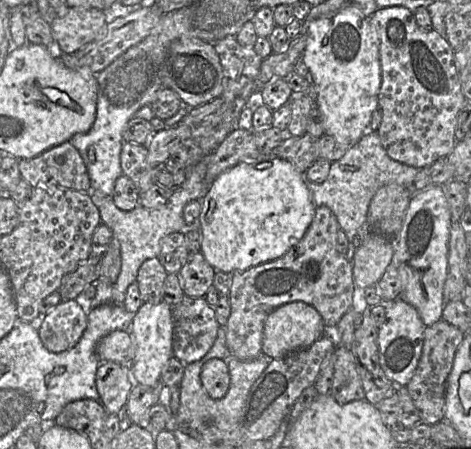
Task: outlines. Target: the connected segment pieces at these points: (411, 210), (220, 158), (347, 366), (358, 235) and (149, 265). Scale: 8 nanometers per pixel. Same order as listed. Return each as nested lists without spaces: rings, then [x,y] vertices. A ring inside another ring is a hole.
[[[435,185],[411,196],[391,261],[401,278],[402,291],[399,298],[417,310],[426,326],[442,319],[445,305],[443,287],[447,276],[448,242],[452,221],[442,186]]]
[[[235,129],[207,157],[207,182],[210,186],[222,172],[242,161],[257,163],[274,157],[274,154],[265,154],[257,147],[252,130]]]
[[[349,347],[334,348],[334,375],[330,395],[341,405],[354,400],[364,400],[365,392]]]
[[[368,131],[339,160],[331,163],[328,177],[321,184],[316,184],[302,174],[303,181],[311,194],[313,204],[327,206],[335,214],[340,228],[348,238],[348,252],[345,256],[352,263],[356,249],[370,234],[371,229],[365,228],[365,214],[371,199],[381,187],[396,183],[404,187],[411,186],[419,169],[391,159],[377,131]]]
[[[158,257],[145,260],[139,268],[136,282],[143,302],[163,301],[164,282],[168,273]]]

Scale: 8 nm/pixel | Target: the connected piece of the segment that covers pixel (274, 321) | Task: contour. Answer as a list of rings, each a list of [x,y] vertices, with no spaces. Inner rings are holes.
[[[294,301],[273,310],[267,317],[262,337],[262,354],[270,358],[282,358],[294,351],[312,345],[325,333],[325,325],[319,312],[311,305]]]

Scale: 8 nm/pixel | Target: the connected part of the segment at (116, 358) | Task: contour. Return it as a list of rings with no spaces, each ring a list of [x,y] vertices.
[[[130,330],[110,332],[97,345],[97,355],[101,362],[116,362],[129,369],[133,363],[134,352],[134,340]]]

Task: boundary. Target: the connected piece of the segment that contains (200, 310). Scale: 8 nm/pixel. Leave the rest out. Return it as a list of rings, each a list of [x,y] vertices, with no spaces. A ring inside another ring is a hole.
[[[184,295],[178,304],[172,306],[173,356],[181,363],[196,362],[210,350],[216,340],[220,326],[215,315],[215,307],[210,306],[205,297]]]

